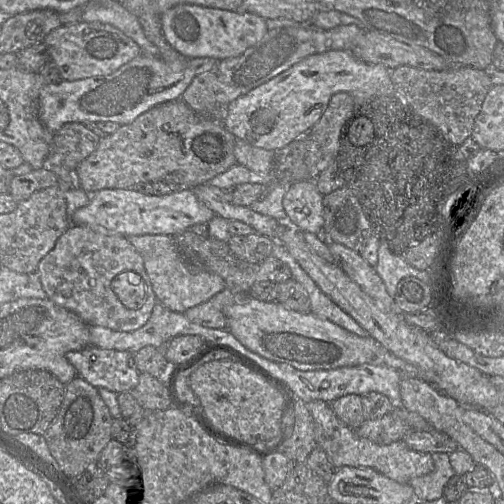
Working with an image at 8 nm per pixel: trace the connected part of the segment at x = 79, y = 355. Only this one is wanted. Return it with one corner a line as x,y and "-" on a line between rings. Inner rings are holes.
91,345
79,351
69,351
65,357
76,369
77,376
90,385
120,394
130,392
138,385
139,371
134,354

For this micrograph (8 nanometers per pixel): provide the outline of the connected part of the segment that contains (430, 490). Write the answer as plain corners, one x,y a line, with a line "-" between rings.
432,453
434,470
427,475
413,478
409,485
414,490
414,500
434,501
443,497
444,486
456,473
453,470
449,454

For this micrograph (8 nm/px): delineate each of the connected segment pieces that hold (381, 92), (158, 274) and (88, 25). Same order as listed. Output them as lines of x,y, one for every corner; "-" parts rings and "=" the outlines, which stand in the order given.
350,50
313,54
235,99
229,106
224,126
237,140
278,151
305,135
320,120
331,97
342,91
356,98
357,110
374,97
394,95
391,70
382,64
361,61
=
145,234
128,236
127,239
143,258
156,300
173,312
184,313
226,288
224,280
219,275
189,263
178,249
174,237
=
80,21
71,25
62,25
51,31
43,41
50,53
50,59
58,66
61,77
66,81
75,81
94,76
107,76
121,66
142,54
139,45
118,28
101,22

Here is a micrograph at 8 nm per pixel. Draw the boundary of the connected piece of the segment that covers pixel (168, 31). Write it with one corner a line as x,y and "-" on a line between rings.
179,4
160,14
162,33
168,43
185,58
236,57
259,43
268,32
266,19
250,12

